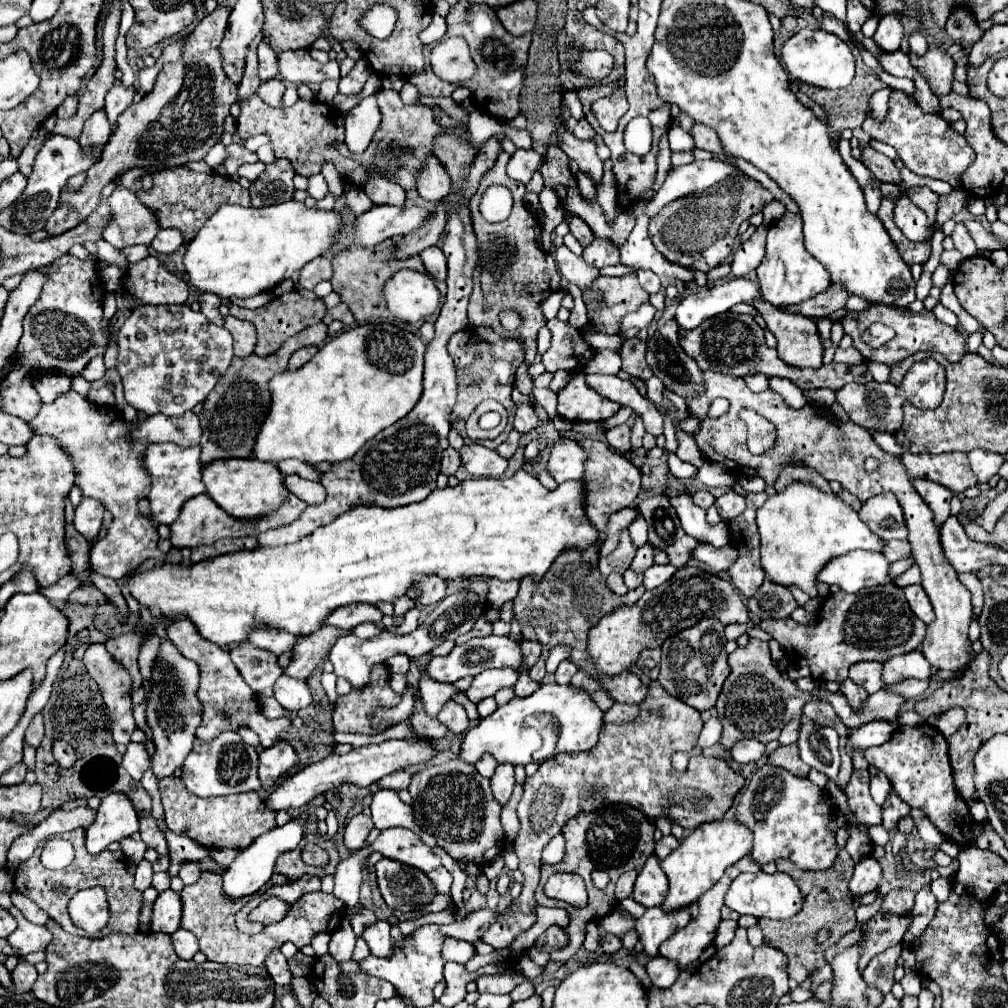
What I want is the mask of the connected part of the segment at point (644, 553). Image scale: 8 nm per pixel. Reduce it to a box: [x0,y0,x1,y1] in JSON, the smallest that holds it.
[630,544,654,572]

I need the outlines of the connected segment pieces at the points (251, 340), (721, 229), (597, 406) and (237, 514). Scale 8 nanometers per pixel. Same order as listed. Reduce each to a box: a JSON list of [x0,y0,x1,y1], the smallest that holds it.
[[224,316,256,358],[648,172,774,272],[558,372,620,422],[202,458,290,520]]

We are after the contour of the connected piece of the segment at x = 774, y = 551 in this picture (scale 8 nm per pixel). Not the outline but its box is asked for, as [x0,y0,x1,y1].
[756,482,884,598]

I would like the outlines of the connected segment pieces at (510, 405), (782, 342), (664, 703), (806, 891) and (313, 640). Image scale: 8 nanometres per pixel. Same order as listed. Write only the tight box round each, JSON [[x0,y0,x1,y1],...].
[[448,326,524,444],[756,302,824,368],[514,680,744,908],[760,850,856,984],[282,626,348,680]]

